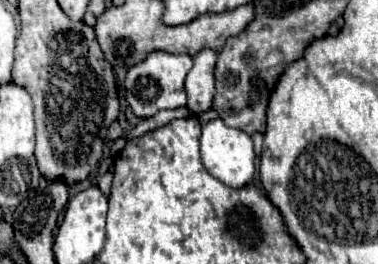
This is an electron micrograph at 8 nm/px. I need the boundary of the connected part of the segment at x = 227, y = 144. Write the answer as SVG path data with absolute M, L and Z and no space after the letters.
M214 119L202 125L200 135L200 159L206 171L220 179L228 187L244 187L254 177L254 149L252 149L252 137L244 133L242 129L228 127L222 119Z

